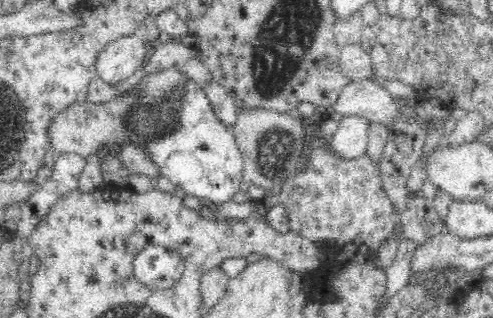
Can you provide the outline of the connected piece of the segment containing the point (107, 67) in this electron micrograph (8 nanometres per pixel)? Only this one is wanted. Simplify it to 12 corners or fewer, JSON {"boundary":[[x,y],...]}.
{"boundary":[[127,34],[99,53],[97,76],[110,85],[147,59],[147,41]]}

